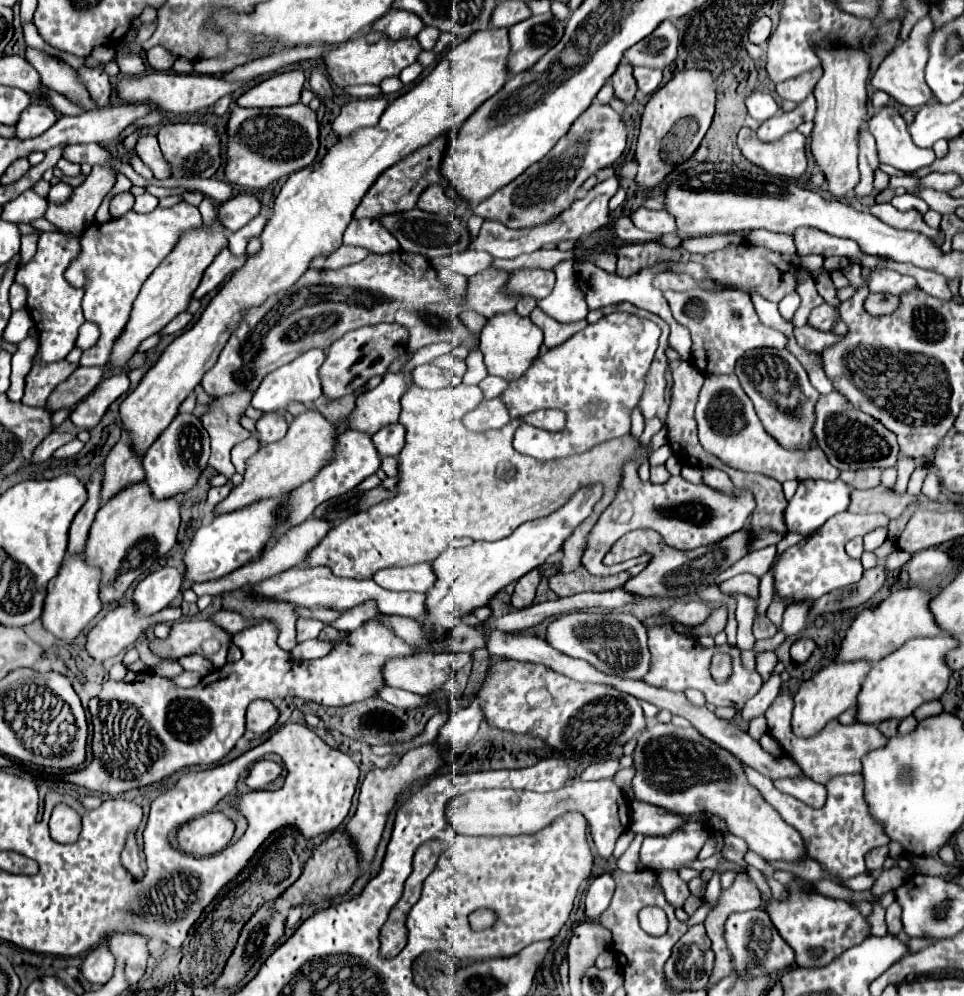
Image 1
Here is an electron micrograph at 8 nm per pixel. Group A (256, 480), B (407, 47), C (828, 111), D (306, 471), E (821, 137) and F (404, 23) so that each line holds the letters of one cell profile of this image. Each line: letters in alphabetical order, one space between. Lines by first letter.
A D
B
C E
F

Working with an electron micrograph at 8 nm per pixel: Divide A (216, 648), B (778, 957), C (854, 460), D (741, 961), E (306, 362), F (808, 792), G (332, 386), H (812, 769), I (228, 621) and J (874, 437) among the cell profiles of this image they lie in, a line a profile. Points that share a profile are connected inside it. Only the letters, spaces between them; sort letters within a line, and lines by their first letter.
A
B D
C J
E
F
G
H
I

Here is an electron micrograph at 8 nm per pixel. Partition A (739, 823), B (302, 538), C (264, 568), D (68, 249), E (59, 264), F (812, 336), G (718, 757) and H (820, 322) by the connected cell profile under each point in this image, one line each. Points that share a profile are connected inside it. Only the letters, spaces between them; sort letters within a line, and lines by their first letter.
A G
B C
D E
F
H

